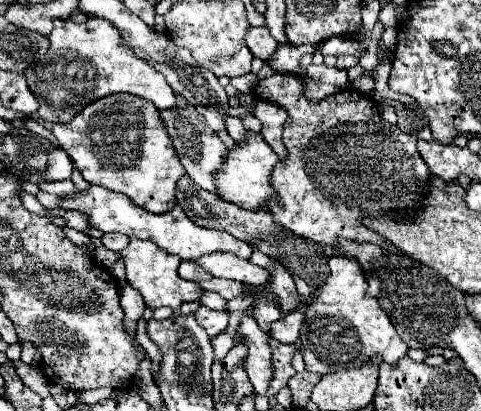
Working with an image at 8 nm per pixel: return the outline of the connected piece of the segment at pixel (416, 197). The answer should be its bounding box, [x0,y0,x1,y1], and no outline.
[254,73,430,255]

